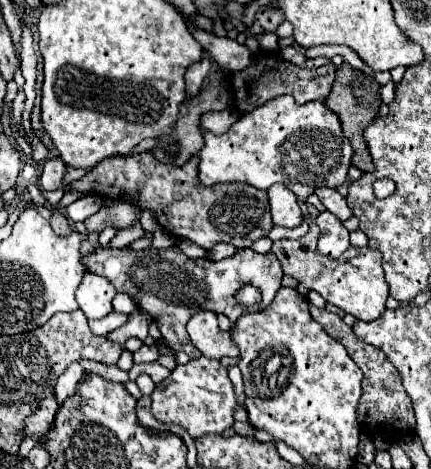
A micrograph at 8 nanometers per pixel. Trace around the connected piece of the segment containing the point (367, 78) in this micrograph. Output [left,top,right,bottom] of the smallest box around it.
[325,62,381,172]

